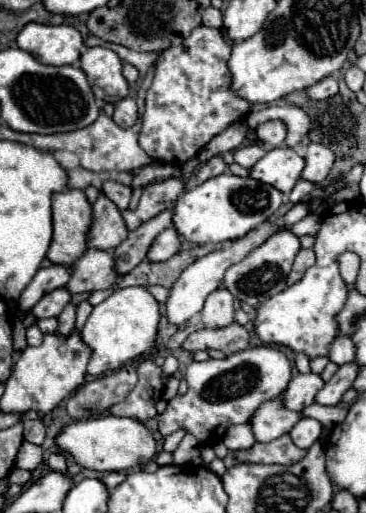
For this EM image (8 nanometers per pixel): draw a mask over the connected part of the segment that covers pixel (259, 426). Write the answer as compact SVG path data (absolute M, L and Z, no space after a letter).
M281 400L265 402L253 416L251 426L257 442L271 442L281 434L291 432L291 428L303 418L301 412L291 412L283 408Z

